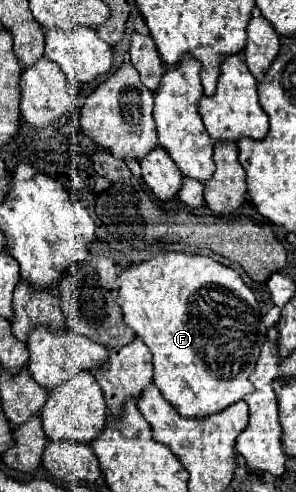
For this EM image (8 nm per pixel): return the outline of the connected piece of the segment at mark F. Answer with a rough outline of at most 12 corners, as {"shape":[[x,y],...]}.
{"shape":[[159,250],[125,324],[183,416],[253,390],[267,326],[239,272]]}

